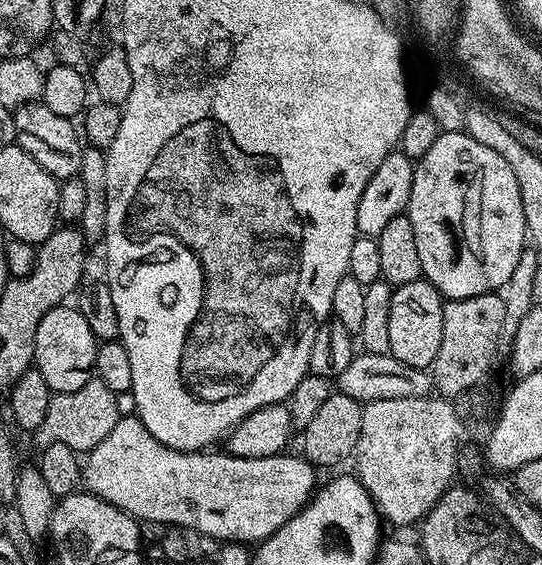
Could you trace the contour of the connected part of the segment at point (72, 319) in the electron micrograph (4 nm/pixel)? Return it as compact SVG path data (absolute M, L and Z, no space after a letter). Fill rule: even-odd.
M76 306L53 307L47 317L39 321L39 329L35 333L35 370L43 373L43 381L47 381L50 392L74 391L87 385L94 374L98 346L98 339L91 333L91 325L83 321L83 313L79 313Z

